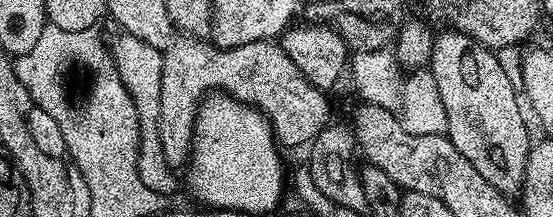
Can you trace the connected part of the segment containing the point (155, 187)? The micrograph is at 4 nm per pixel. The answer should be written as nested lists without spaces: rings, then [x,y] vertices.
[[[118,33],[109,49],[118,76],[122,84],[132,97],[135,110],[138,114],[139,144],[137,146],[138,172],[144,186],[155,193],[172,195],[177,186],[176,171],[168,166],[165,161],[164,151],[160,140],[160,114],[161,114],[161,66],[163,56],[153,46],[142,42],[139,38],[127,33]]]

